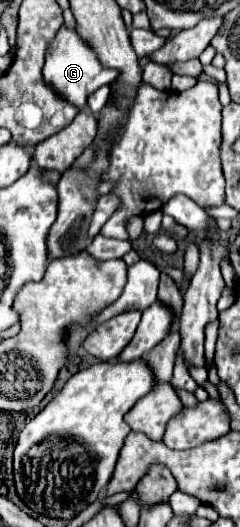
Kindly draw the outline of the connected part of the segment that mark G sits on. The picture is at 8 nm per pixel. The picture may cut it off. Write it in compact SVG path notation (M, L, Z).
M62 25L56 33L56 37L48 43L46 49L46 63L42 69L44 81L46 85L50 85L60 97L64 97L66 101L70 101L72 105L84 109L86 107L86 97L96 91L102 85L110 85L116 77L118 77L118 69L108 69L100 63L98 55L92 51L92 47L78 37L76 27L68 29L66 25Z

